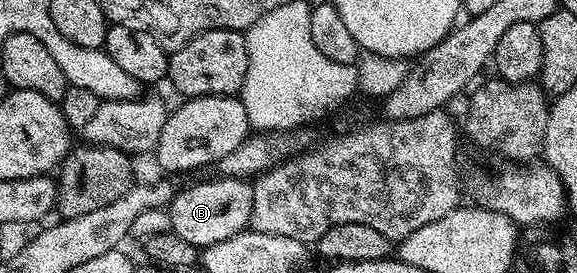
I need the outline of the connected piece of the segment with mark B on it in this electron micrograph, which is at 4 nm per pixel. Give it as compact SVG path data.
M218 175L217 180L201 180L185 189L174 191L173 201L167 206L171 214L172 232L183 242L191 242L197 249L206 248L223 238L246 231L250 227L253 185L248 179Z

